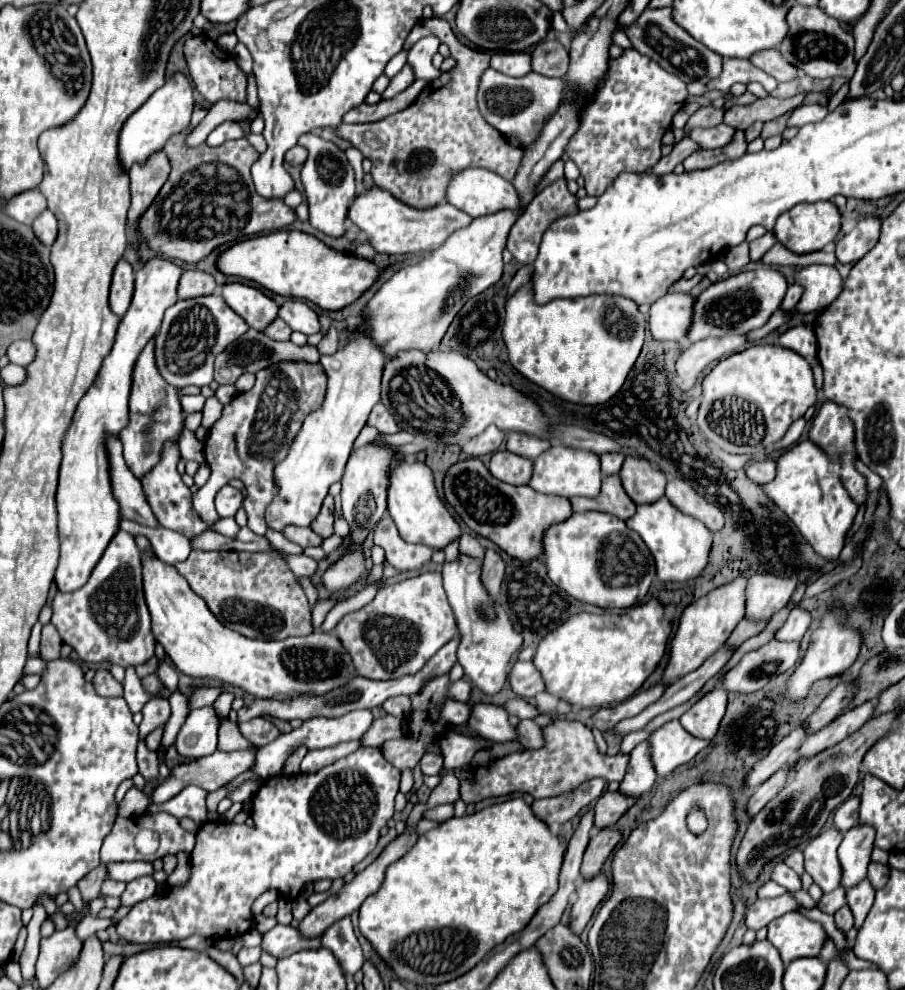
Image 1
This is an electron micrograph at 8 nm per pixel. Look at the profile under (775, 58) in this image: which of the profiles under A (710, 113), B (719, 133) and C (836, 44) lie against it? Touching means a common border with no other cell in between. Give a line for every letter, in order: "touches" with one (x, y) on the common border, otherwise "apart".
A: apart
B: apart
C: touches (787, 61)

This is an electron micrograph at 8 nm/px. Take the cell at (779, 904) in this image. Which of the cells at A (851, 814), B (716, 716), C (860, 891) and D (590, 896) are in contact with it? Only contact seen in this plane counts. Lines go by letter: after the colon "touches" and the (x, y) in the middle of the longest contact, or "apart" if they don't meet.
A: apart
B: apart
C: apart
D: apart

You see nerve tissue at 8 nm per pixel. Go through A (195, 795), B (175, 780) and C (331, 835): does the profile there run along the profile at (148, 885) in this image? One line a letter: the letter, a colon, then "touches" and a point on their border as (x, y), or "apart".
A: apart
B: apart
C: touches (144, 900)

